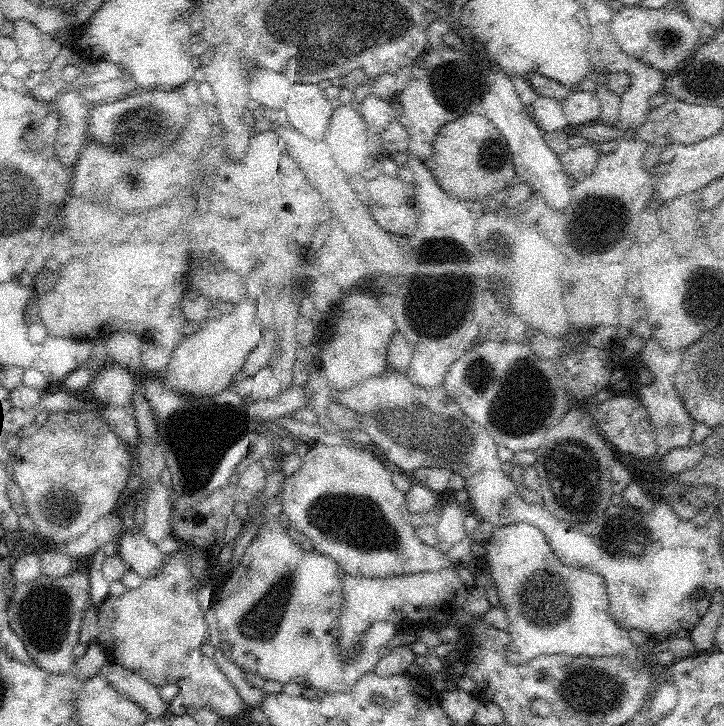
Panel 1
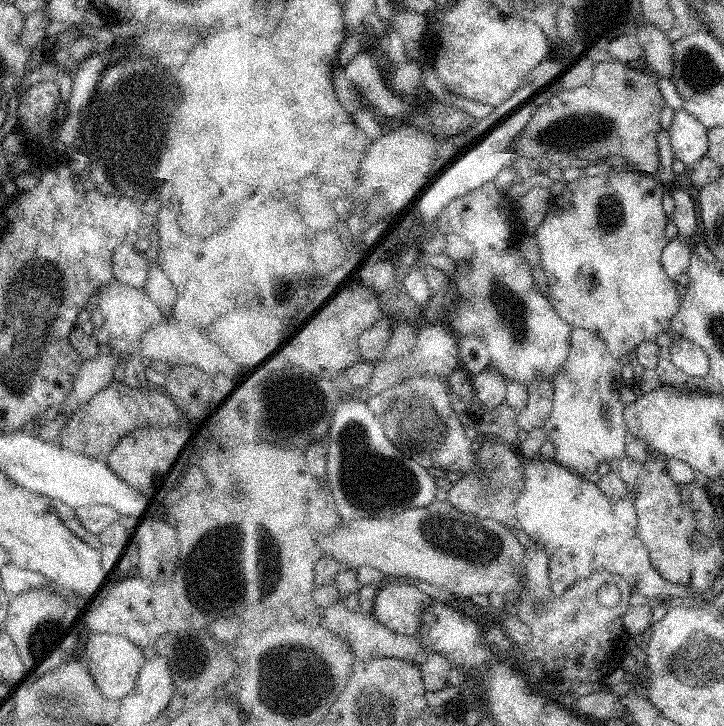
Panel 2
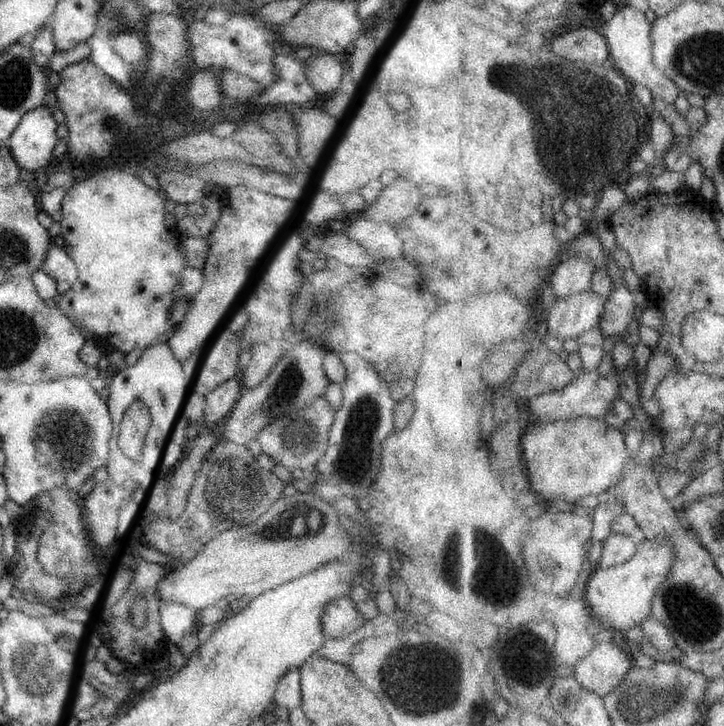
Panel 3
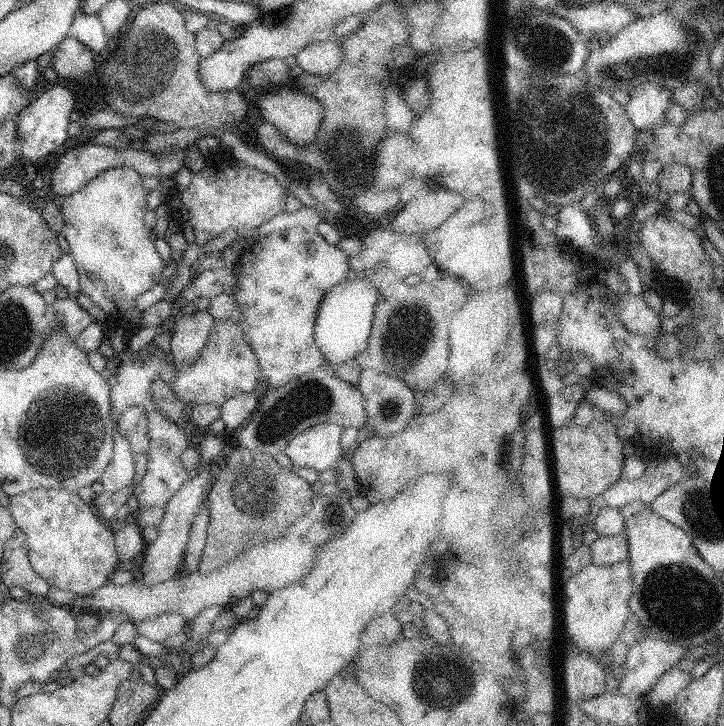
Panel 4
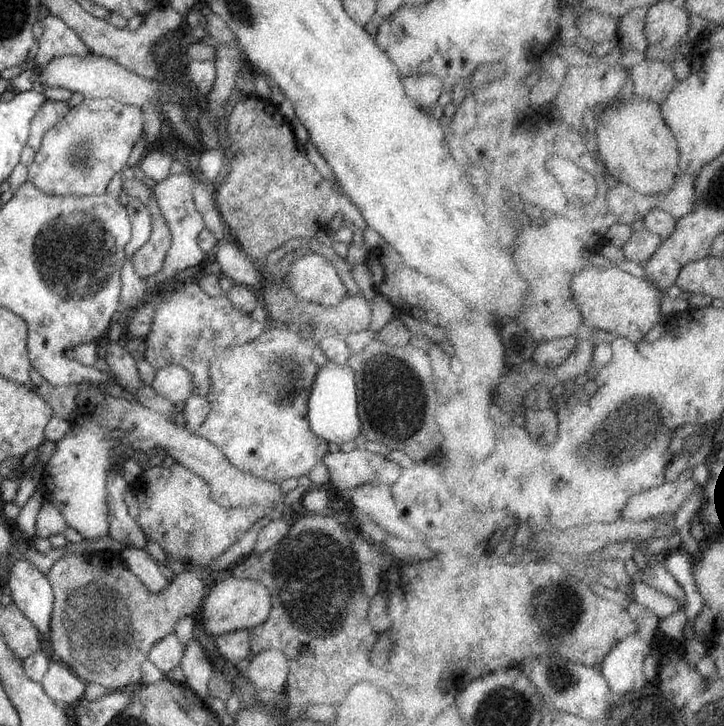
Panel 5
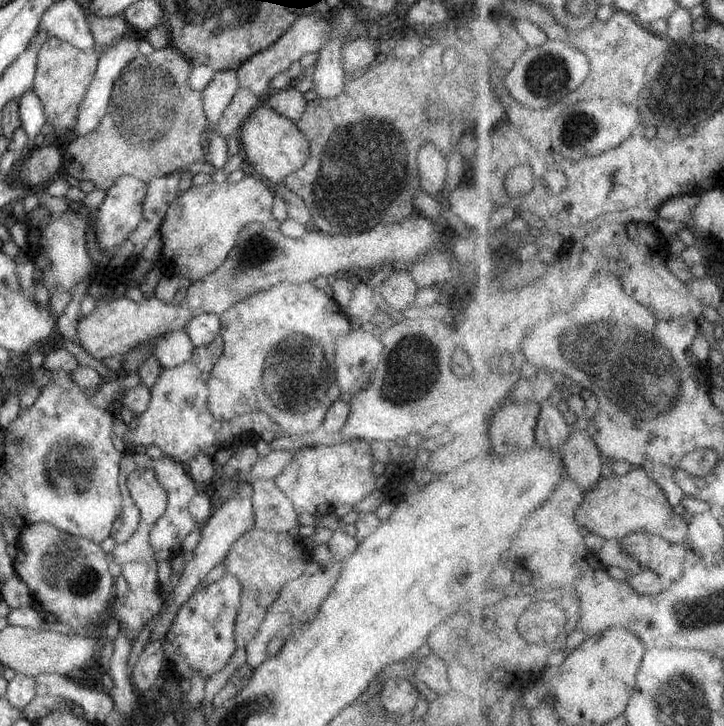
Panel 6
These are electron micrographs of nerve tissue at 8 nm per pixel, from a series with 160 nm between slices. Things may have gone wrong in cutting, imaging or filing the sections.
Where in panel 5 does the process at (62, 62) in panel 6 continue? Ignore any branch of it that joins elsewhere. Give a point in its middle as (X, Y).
(20, 637)

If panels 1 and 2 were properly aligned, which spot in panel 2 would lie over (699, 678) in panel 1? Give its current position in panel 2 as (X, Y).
(671, 670)

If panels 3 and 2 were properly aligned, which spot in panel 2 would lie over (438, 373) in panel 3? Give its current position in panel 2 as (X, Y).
(274, 371)

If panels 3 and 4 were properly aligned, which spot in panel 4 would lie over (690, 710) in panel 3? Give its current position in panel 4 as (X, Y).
(671, 712)

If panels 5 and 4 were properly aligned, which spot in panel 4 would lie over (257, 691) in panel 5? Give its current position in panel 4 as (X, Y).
(315, 23)

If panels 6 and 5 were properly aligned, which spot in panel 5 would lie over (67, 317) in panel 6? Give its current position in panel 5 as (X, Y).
(52, 407)

